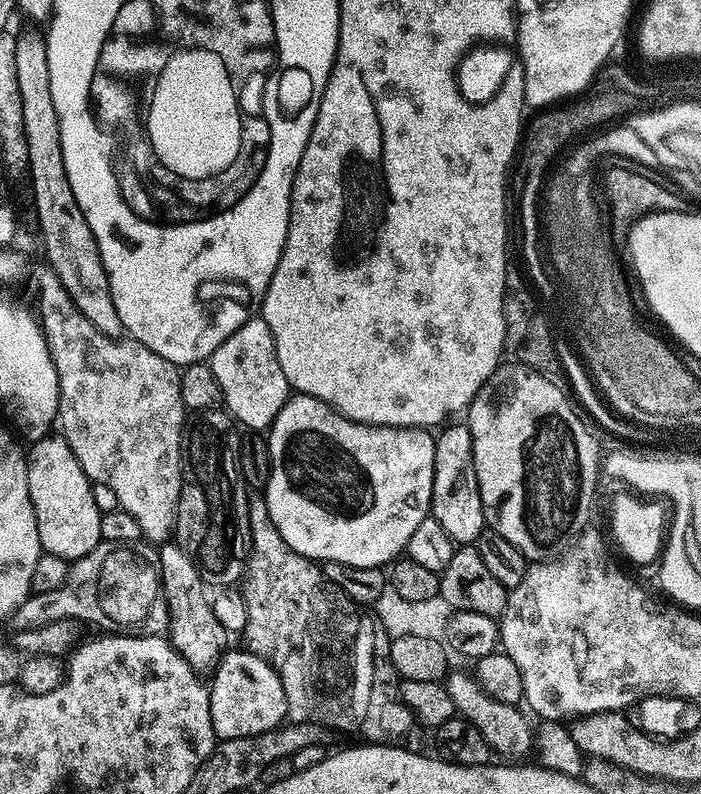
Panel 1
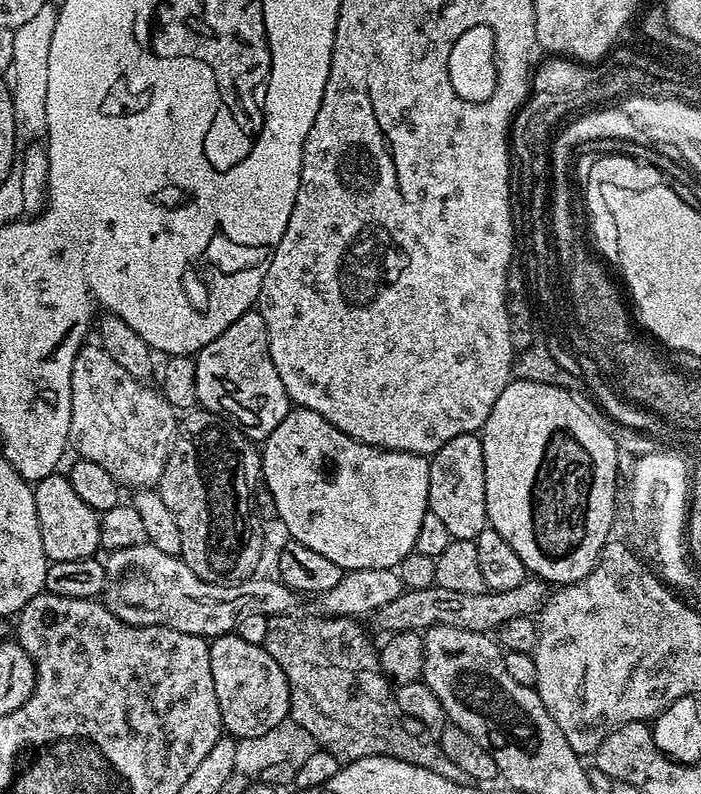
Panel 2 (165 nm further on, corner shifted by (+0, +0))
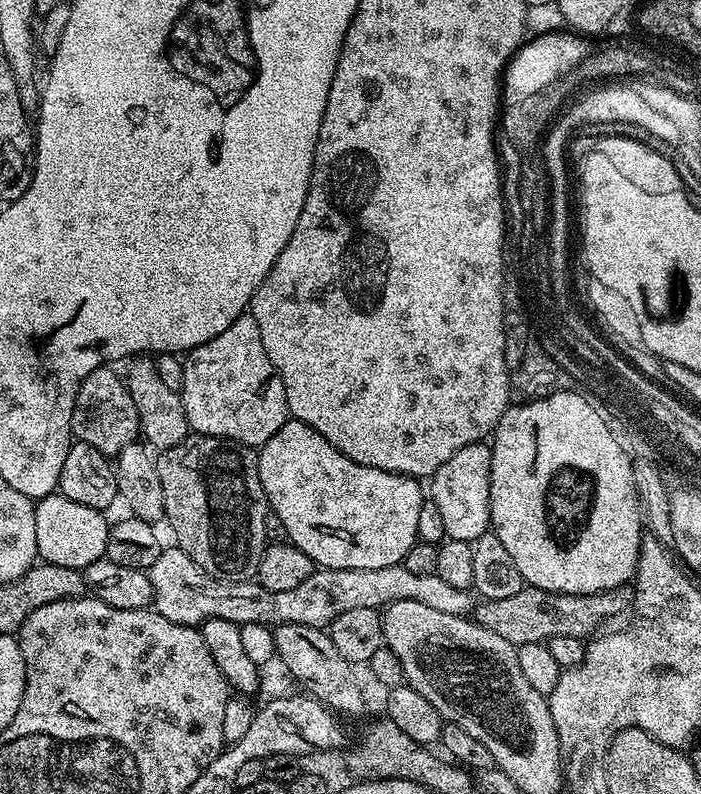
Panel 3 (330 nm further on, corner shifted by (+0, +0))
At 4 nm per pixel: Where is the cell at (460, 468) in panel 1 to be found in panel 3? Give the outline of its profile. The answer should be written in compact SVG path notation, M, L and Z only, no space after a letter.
M481 442L462 446L458 454L453 454L447 462L442 462L438 470L431 476L432 492L430 488L430 499L438 511L442 513L444 525L446 525L446 537L449 540L477 540L483 532L489 531L492 523L490 514L490 462L492 461L492 450L487 443Z

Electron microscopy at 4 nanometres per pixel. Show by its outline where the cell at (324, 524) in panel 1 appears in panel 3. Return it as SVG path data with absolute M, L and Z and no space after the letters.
M291 418L280 427L278 434L274 434L274 438L270 438L263 444L259 449L258 455L260 458L260 461L258 462L260 481L264 487L264 493L268 495L268 503L271 511L276 512L278 518L282 518L282 526L286 526L288 540L295 544L297 548L302 549L303 552L312 559L313 565L321 568L378 570L382 566L403 564L407 552L411 547L417 544L418 510L422 510L422 506L426 499L425 489L424 492L420 489L421 481L417 479L417 477L400 476L397 472L378 470L374 466L362 466L358 462L346 458L346 454L342 454L334 446L330 446L330 442L326 442L326 438L322 438L322 434L318 434L318 430L306 426L301 420L293 420Z

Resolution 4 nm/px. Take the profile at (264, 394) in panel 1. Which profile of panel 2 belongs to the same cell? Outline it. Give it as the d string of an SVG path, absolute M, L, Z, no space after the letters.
M253 310L242 314L238 322L230 322L210 346L197 352L196 377L198 378L198 404L205 412L214 412L223 416L228 423L239 428L243 436L253 442L263 442L266 437L286 418L290 410L290 401L286 394L286 386L282 386L282 378L278 378L278 370L274 370L274 358L270 358L270 338L266 334L266 322L262 322L262 314Z

